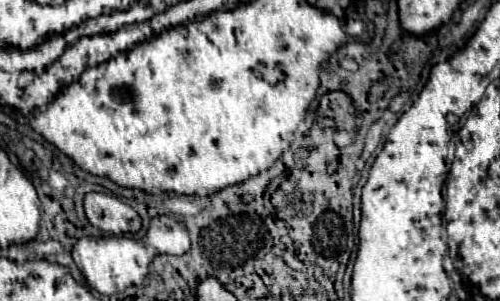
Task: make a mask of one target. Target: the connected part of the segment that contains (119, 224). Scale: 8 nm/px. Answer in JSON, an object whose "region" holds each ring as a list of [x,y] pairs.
{"region":[[[90,192],[84,198],[86,218],[92,226],[112,234],[134,234],[142,228],[140,214],[124,204],[121,199],[109,194]]]}

